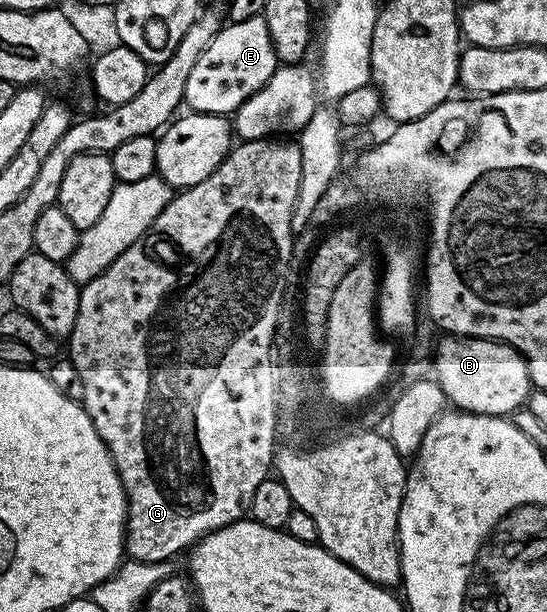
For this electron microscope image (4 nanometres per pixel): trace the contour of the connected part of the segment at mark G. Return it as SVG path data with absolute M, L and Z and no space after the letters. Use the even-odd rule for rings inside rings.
M264 139L262 141L245 141L236 144L232 148L231 154L221 163L221 167L217 167L217 171L213 171L213 175L209 175L209 179L201 179L201 183L176 192L165 207L165 211L161 211L161 215L157 215L157 219L153 222L151 228L148 229L147 234L137 243L130 245L108 269L101 271L101 275L97 275L92 281L88 281L79 290L79 310L77 311L77 319L73 323L73 331L69 338L69 344L71 344L69 359L73 363L73 367L77 367L77 372L81 375L81 384L85 387L85 395L81 402L83 410L89 415L89 419L93 419L93 427L97 427L97 435L101 435L101 439L105 443L105 447L117 467L117 475L121 479L123 490L127 496L125 553L132 561L144 561L145 563L157 563L158 561L170 562L172 560L171 557L177 556L182 549L184 551L190 550L199 538L206 537L208 533L212 533L215 529L220 529L226 525L233 524L234 521L240 520L248 512L251 500L253 499L253 491L257 491L257 487L261 487L261 483L268 480L269 474L272 472L273 458L277 452L274 411L276 358L273 356L275 328L277 327L277 309L281 305L282 293L289 285L287 283L287 268L292 268L293 265L291 260L293 238L291 220L293 219L293 211L295 210L297 191L301 187L302 162L303 153L300 151L298 144L291 139Z

